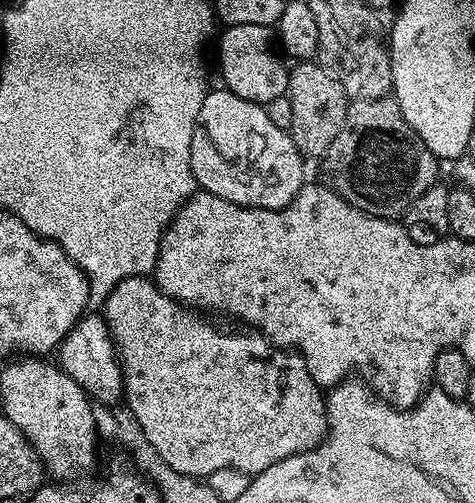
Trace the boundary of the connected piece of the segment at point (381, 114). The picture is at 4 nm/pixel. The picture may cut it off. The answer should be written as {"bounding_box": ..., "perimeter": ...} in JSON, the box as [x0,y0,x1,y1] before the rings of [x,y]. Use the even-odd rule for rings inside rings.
{"bounding_box":[322,98,442,220],"perimeter":[[[395,98],[387,99],[353,99],[348,104],[346,121],[342,129],[338,129],[338,137],[330,144],[330,149],[322,157],[324,163],[323,182],[339,193],[350,205],[360,211],[373,215],[376,219],[399,220],[408,206],[415,199],[422,197],[426,189],[437,186],[436,174],[441,174],[442,167],[436,156],[426,149],[426,145],[410,129],[406,117],[402,117],[400,107]]]}

